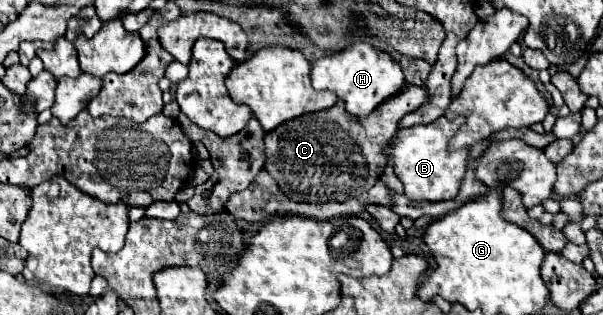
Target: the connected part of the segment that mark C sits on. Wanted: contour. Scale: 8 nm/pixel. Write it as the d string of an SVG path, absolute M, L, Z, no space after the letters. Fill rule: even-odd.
M406 83L400 95L388 97L384 105L378 105L372 115L362 119L346 113L344 103L338 101L330 109L284 121L284 125L266 133L266 171L278 181L280 191L296 203L324 205L360 197L374 187L386 169L386 147L396 133L398 121L424 101L428 101L428 89Z

